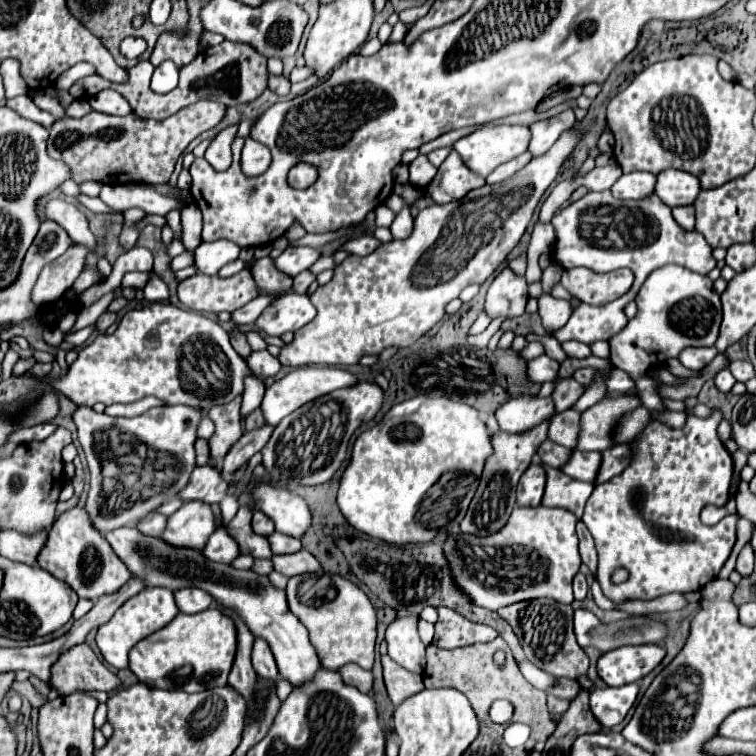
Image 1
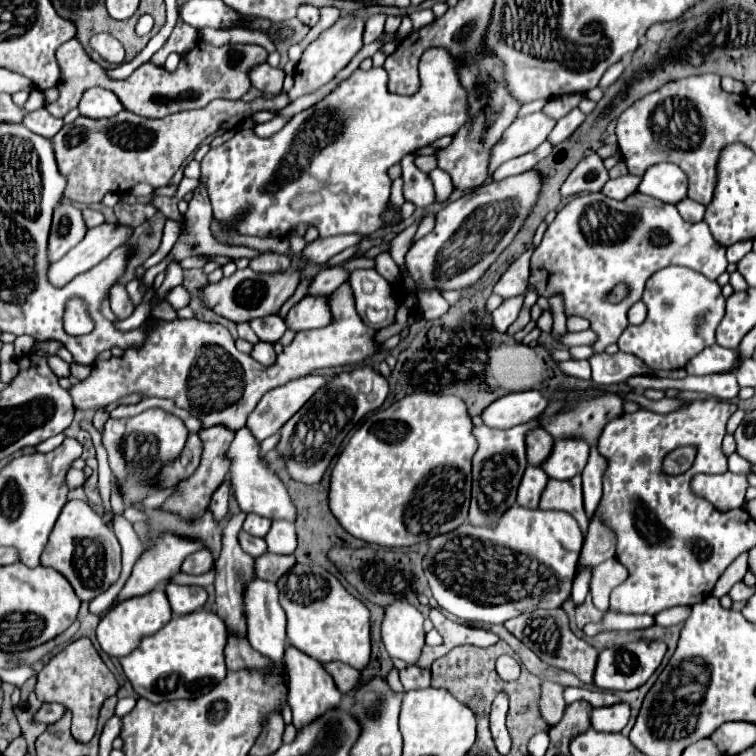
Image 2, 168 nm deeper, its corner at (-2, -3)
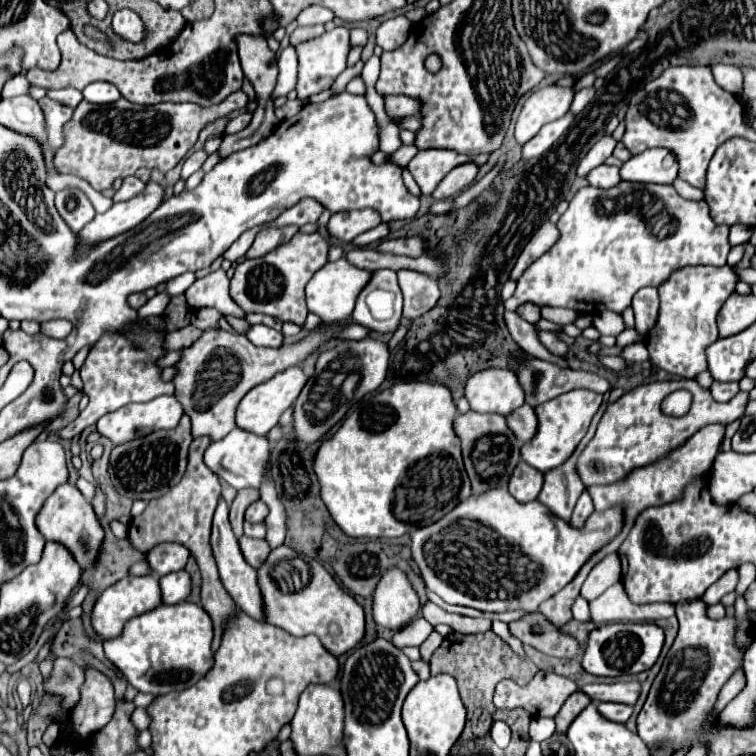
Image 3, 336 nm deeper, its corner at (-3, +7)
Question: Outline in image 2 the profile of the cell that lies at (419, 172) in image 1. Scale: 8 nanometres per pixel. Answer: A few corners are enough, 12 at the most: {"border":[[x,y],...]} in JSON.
{"border":[[439,168],[429,172],[435,184],[435,202],[453,194],[451,176]]}

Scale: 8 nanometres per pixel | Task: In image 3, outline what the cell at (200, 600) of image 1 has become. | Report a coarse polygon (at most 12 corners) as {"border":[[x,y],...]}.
{"border":[[186,570],[160,578],[162,602],[178,604],[190,596]]}

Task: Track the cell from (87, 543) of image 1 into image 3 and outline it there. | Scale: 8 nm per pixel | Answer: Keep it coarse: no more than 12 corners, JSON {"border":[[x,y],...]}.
{"border":[[58,486],[36,518],[82,570],[96,566],[104,528],[92,504]]}

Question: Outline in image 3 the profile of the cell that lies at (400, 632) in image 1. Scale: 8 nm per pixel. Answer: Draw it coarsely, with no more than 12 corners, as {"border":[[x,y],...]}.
{"border":[[400,570],[376,586],[376,624],[402,630],[420,600]]}

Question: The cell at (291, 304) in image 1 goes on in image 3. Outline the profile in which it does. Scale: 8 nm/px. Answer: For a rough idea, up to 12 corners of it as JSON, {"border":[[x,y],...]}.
{"border":[[346,258],[328,262],[306,286],[322,322],[346,320],[370,272]]}

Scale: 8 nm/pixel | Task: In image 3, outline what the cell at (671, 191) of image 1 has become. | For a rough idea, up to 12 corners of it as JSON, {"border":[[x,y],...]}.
{"border":[[652,148],[624,162],[620,176],[642,184],[672,184],[678,162]]}

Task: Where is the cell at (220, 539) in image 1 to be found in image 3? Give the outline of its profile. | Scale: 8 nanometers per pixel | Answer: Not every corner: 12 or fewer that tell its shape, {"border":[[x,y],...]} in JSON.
{"border":[[164,542],[148,552],[148,564],[160,576],[184,570],[186,546]]}

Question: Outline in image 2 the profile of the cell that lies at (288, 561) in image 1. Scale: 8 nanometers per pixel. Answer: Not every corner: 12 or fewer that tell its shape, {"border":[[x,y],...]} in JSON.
{"border":[[265,552],[255,558],[255,576],[275,582],[295,556]]}

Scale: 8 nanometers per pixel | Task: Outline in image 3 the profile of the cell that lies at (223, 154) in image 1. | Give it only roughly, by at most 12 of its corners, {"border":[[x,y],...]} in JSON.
{"border":[[294,46],[278,58],[280,80],[272,100],[295,88],[298,59]]}

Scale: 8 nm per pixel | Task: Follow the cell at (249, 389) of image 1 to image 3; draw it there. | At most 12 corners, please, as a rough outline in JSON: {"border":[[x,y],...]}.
{"border":[[234,428],[204,462],[232,488],[270,480],[268,438]]}

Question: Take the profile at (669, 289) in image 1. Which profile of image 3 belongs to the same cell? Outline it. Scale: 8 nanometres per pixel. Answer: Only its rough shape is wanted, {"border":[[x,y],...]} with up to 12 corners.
{"border":[[684,266],[658,286],[646,338],[654,366],[706,370],[716,316],[738,278],[730,266]]}

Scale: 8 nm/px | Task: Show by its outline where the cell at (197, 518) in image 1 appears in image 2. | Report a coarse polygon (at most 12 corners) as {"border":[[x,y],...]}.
{"border":[[173,534],[137,560],[117,602],[167,584],[199,542]]}

